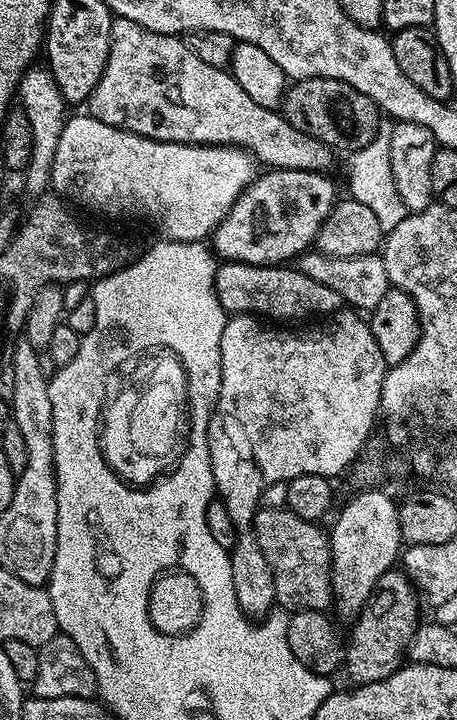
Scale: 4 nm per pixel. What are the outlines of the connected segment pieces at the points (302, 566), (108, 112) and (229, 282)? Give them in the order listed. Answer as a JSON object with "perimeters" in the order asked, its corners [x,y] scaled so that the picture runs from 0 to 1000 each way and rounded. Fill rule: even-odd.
{"perimeters":[[[[628,703],[571,704],[551,722],[549,738],[600,797],[604,839],[632,853],[661,847],[718,850],[729,843],[726,753],[720,740],[700,732],[694,724],[652,719]]],[[[265,22],[245,29],[241,81],[214,119],[206,119],[206,131],[197,131],[188,156],[241,175],[330,194],[350,194],[357,200],[497,200],[501,206],[532,206],[589,235],[709,239],[709,222],[731,217],[729,207],[711,206],[705,197],[661,186],[661,181],[643,181],[643,175],[635,175],[611,154],[565,147],[565,142],[556,142],[556,136],[547,136],[547,131],[521,119],[505,99],[435,83],[394,50],[330,44],[319,42],[319,36]]],[[[501,361],[484,365],[473,375],[473,407],[481,415],[481,424],[490,426],[492,435],[499,436],[549,436],[571,442],[584,442],[595,447],[639,447],[630,444],[665,444],[656,447],[674,447],[681,439],[709,439],[700,442],[718,442],[729,436],[746,432],[755,426],[753,417],[740,408],[740,403],[720,403],[713,397],[705,397],[705,392],[687,392],[687,386],[670,386],[670,381],[656,378],[654,371],[648,369],[606,369],[602,367],[532,367],[530,364],[512,364]]]]}

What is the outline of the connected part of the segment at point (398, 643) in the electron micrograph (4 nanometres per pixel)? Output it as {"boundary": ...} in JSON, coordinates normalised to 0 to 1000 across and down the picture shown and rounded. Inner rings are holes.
{"boundary":[[[860,792],[827,803],[805,839],[768,868],[770,890],[764,894],[759,890],[748,906],[748,922],[757,933],[761,928],[772,951],[836,947],[836,942],[853,942],[853,936],[873,931],[886,921],[893,899],[921,865],[919,844],[923,835],[910,813],[882,793]]]}

